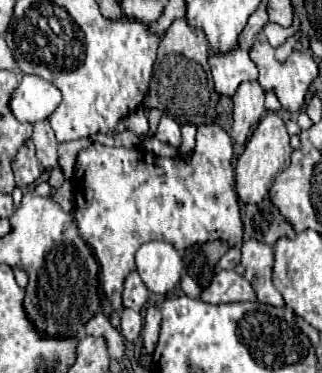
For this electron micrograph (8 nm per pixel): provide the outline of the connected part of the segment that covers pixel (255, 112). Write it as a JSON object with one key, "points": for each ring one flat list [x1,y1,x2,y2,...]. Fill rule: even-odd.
{"points":[[257,82,239,84,233,94,233,132,231,138,239,144,247,142,249,130,265,114,265,90]]}

